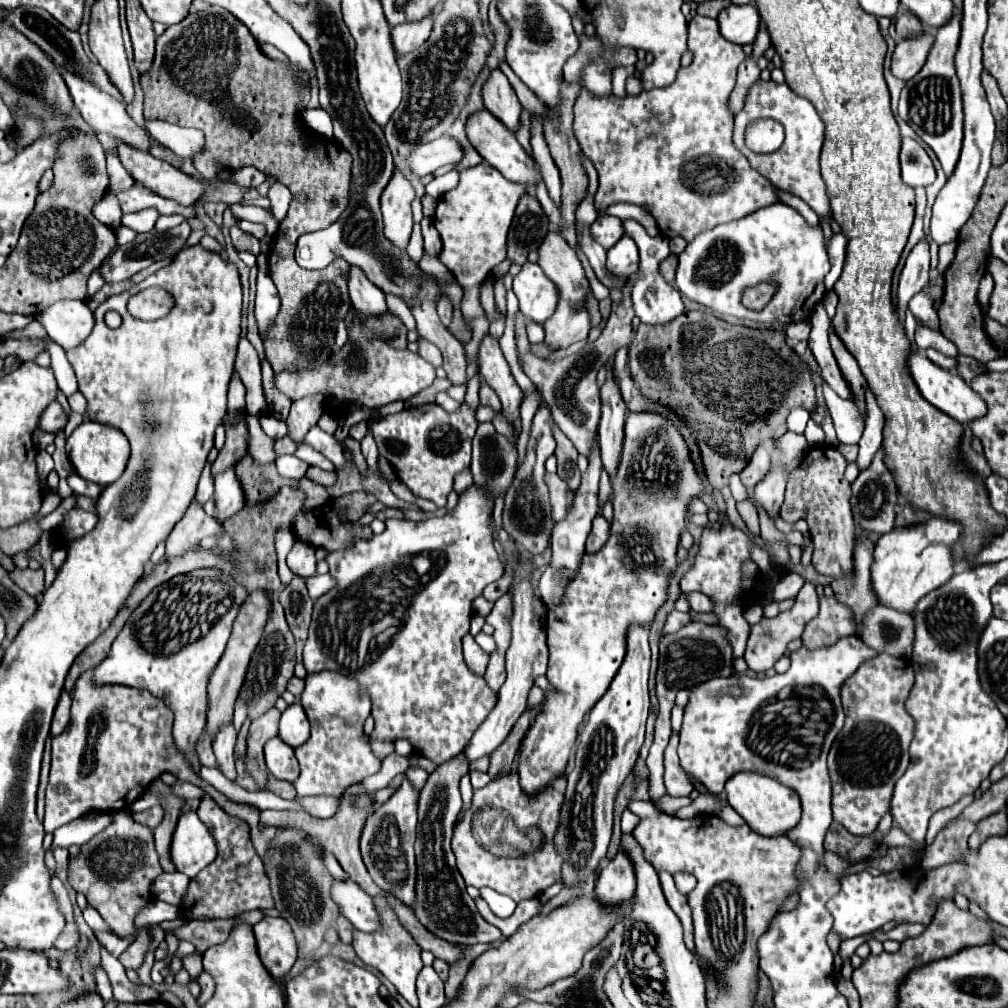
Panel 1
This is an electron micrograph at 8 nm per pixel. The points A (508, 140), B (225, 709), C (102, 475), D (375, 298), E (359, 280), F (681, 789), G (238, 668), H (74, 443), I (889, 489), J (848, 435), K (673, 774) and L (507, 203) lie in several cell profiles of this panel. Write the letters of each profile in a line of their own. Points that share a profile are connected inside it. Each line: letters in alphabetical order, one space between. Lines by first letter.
A
B G
C H
D E
F K
I
J
L

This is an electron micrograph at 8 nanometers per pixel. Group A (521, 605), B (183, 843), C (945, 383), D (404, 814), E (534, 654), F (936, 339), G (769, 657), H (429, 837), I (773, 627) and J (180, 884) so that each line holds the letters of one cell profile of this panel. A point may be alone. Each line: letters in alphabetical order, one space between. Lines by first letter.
A E
B
C
D
F
G I
H
J

